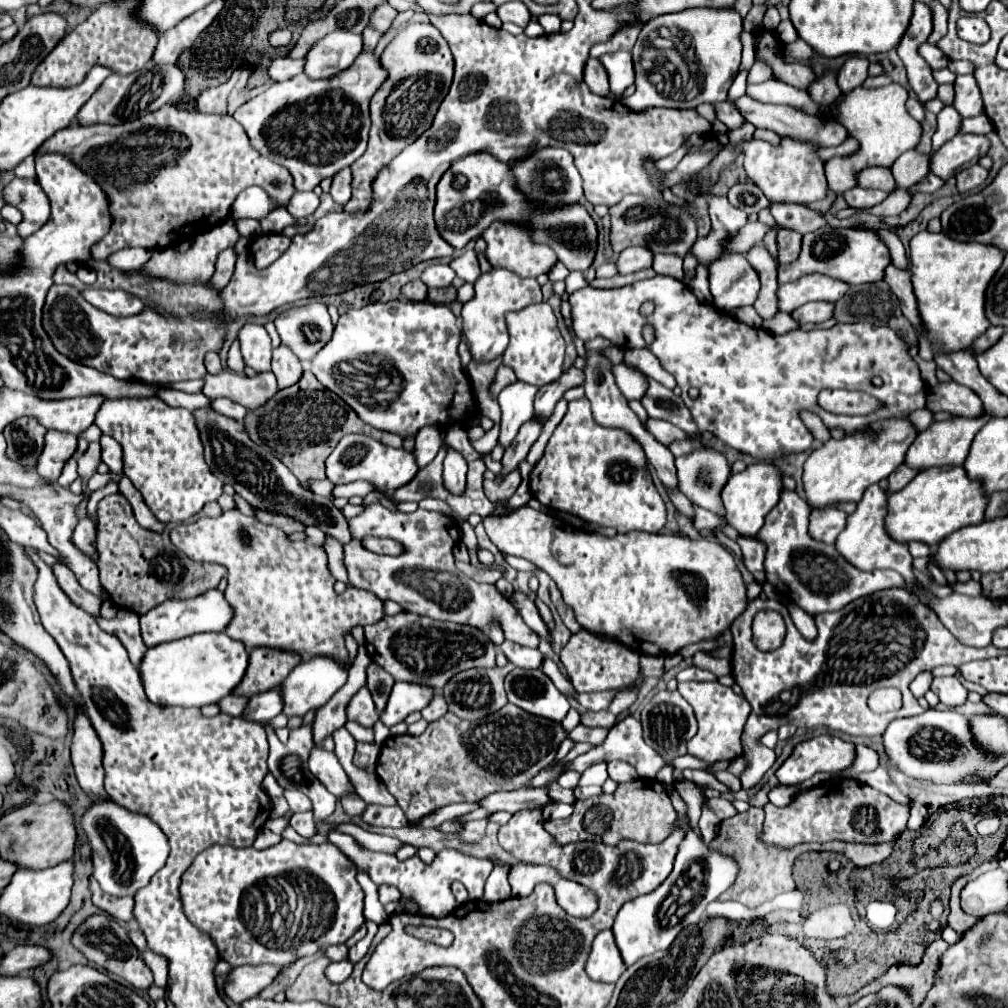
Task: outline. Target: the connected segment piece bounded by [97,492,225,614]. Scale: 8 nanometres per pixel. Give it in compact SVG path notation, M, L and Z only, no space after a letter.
M109 494L99 502L97 550L99 550L99 578L101 586L117 606L127 606L137 614L145 614L171 598L195 598L211 588L217 588L225 576L219 564L201 564L189 560L181 550L173 548L169 540L169 526L157 534L137 524L131 504L123 494Z

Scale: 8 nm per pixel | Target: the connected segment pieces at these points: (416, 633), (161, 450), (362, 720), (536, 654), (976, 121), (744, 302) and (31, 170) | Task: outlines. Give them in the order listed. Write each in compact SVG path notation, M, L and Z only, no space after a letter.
M411 612L385 616L385 620L365 626L365 648L369 658L385 668L395 680L433 684L437 690L441 690L445 682L461 670L495 666L495 644L479 628L439 622Z
M115 398L107 400L99 408L95 424L101 428L103 434L115 438L123 446L123 474L143 494L145 504L163 524L185 522L195 516L207 502L213 502L223 494L223 482L217 480L205 464L199 432L193 424L193 416L189 410L169 408L159 398Z
M363 686L349 702L347 706L347 718L353 722L359 722L361 726L373 726L379 720L379 714L375 710L373 698L367 690L367 686Z
M505 640L499 648L507 656L507 660L519 668L535 670L535 668L541 668L541 664L543 664L543 654L537 648L525 648L525 646L513 644L509 640Z
M973 116L973 118L965 118L963 120L963 132L973 132L973 134L989 134L993 130L993 124L987 116Z
M729 254L709 266L709 284L715 306L733 310L751 306L759 294L759 274L743 254Z
M35 154L27 156L25 160L21 160L17 166L15 166L15 176L19 178L35 178Z

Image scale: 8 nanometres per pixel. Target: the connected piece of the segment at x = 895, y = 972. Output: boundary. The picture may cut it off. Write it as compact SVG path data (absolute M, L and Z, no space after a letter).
M935 940L927 950L923 960L917 966L907 966L907 964L897 964L891 966L887 970L887 974L883 974L883 978L877 978L873 984L873 992L877 992L883 986L895 984L901 988L909 988L913 992L913 1002L915 1006L919 1006L927 992L931 990L933 982L935 982L935 972L939 968L939 958L941 952L945 952L949 948L949 944L945 940Z

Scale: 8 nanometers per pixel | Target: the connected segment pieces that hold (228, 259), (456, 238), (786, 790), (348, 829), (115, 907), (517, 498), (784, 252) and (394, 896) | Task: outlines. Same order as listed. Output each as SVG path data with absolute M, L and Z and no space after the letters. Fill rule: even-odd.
M233 248L223 250L219 254L219 258L217 258L217 270L215 270L213 278L211 278L211 284L215 288L225 288L229 284L233 272L235 272L235 260L237 260L237 252Z
M487 152L469 154L451 164L449 172L437 184L435 222L441 236L461 250L473 238L479 238L491 222L511 222L529 228L535 244L547 244L569 270L587 270L597 252L597 224L581 202L563 206L535 204L519 188L513 176L513 164L501 162Z
M777 784L769 790L769 802L777 804L777 806L785 806L789 804L789 800L797 794L797 786L783 786L783 784ZM793 788L793 790L791 790Z
M353 823L339 824L331 831L334 830L353 836L360 844L372 851L396 854L404 844L397 838L365 831Z
M91 878L91 892L93 892L93 904L97 908L101 908L103 912L111 914L113 918L117 918L121 922L135 920L135 916L133 916L133 904L135 904L133 898L129 898L129 896L115 898L115 896L105 894L95 878Z
M521 471L521 476L523 478L520 484L521 486L518 487L511 498L505 500L505 506L507 506L507 508L521 508L532 498L532 492L528 487L529 474L530 471Z
M779 230L777 244L779 244L779 264L791 264L799 258L801 252L801 234L793 230Z
M383 884L378 888L378 895L379 900L383 905L395 900L399 900L401 896L396 887L386 884Z

